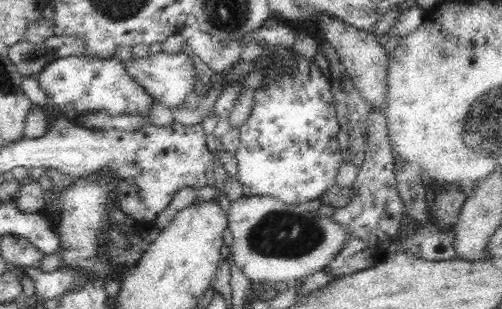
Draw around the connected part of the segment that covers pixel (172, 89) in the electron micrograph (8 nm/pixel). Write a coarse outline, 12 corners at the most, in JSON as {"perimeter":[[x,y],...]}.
{"perimeter":[[186,54],[122,61],[164,107],[182,107],[197,77]]}

